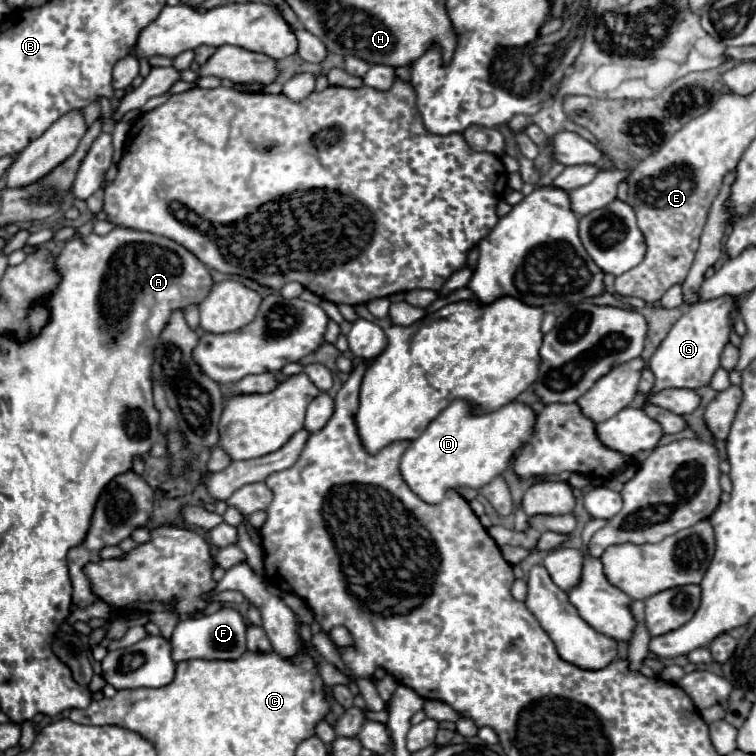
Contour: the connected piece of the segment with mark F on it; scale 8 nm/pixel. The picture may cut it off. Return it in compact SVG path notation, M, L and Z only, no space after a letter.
M219 608L213 614L203 614L197 618L185 618L177 624L173 636L171 636L171 646L173 646L173 660L183 662L183 660L237 660L247 652L247 624L243 616L233 610L233 608Z

